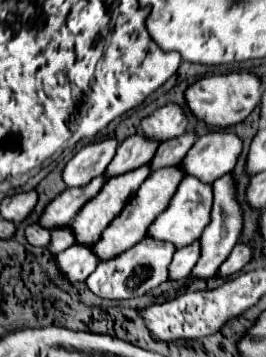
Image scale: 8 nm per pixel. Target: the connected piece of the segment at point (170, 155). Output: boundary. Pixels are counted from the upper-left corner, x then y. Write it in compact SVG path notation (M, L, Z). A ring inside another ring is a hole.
M186 131L184 135L176 137L176 139L170 139L168 143L162 143L162 145L158 147L152 163L150 163L152 171L180 163L180 159L188 153L188 147L192 147L192 143L194 143L196 139L198 139L198 137L196 137L194 131Z

